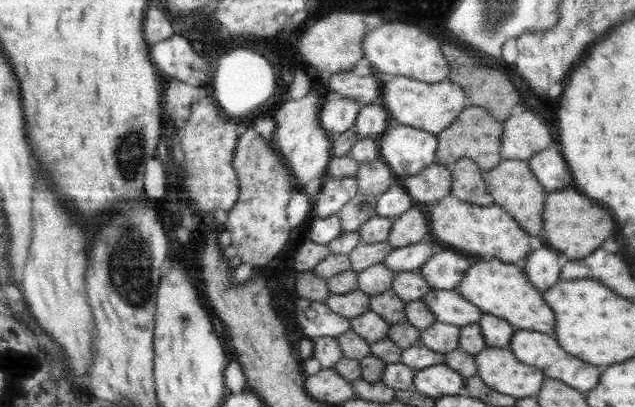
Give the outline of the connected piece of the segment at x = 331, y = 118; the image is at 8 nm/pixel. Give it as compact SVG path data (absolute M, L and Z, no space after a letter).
M328 95L319 111L320 126L330 135L353 130L361 107L353 98Z

